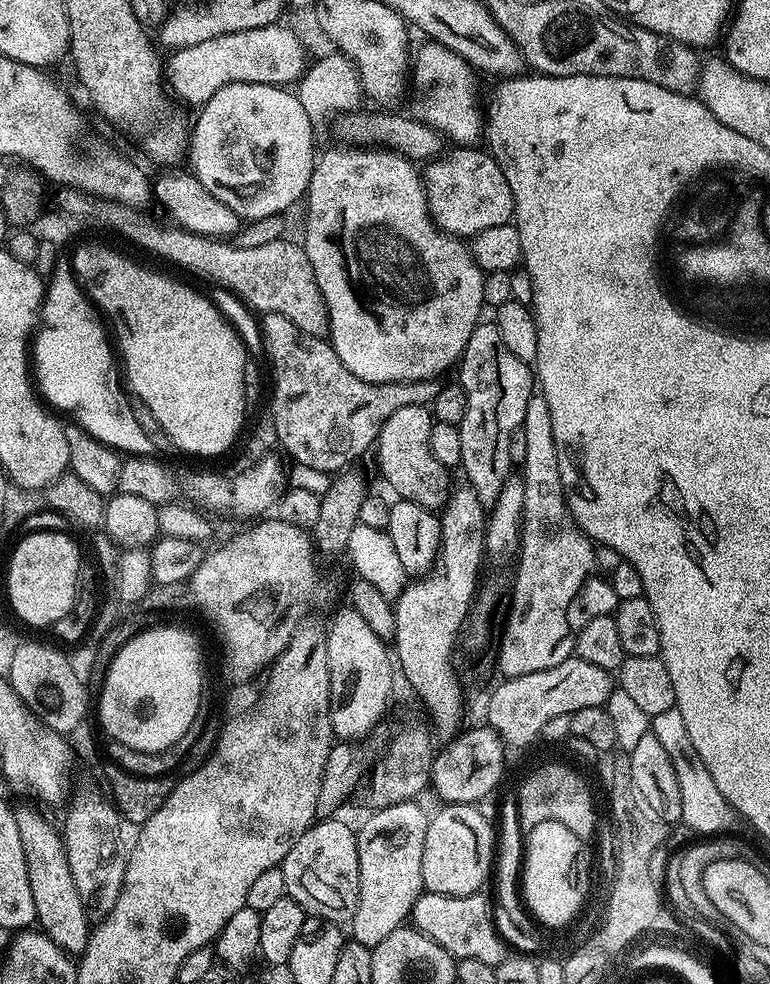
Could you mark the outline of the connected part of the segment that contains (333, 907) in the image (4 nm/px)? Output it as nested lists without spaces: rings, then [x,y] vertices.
[[[320,818],[294,842],[283,862],[286,895],[294,898],[308,916],[343,925],[351,921],[358,906],[360,875],[356,832],[341,818]]]

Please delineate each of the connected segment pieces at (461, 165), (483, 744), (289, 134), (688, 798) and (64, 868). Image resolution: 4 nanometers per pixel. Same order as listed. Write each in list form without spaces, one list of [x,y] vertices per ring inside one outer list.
[[[460,146],[447,156],[433,159],[423,169],[422,185],[428,215],[441,232],[457,238],[475,238],[490,226],[502,226],[513,219],[510,182],[491,151],[480,146]]]
[[[491,726],[483,727],[472,728],[468,733],[465,731],[455,743],[448,746],[453,746],[453,748],[435,753],[432,761],[430,788],[431,791],[434,790],[441,796],[441,801],[449,804],[475,805],[480,802],[476,800],[480,800],[483,796],[488,796],[492,791],[500,788],[500,780],[504,778],[503,742]]]
[[[238,82],[222,86],[222,90],[204,101],[199,112],[200,117],[196,124],[194,120],[190,128],[191,171],[198,182],[202,182],[202,186],[206,186],[206,190],[210,190],[218,202],[226,202],[226,206],[230,206],[241,221],[279,216],[307,197],[318,156],[315,151],[312,153],[314,120],[302,108],[296,94],[284,86]]]
[[[677,708],[665,710],[663,714],[651,717],[651,732],[658,742],[670,754],[670,762],[674,766],[674,774],[678,774],[678,794],[682,794],[682,814],[680,824],[692,832],[701,832],[701,837],[712,838],[717,834],[727,833],[738,821],[738,813],[726,798],[722,798],[722,790],[714,783],[710,770],[706,770],[706,762],[698,758],[698,750],[694,750],[694,742],[690,742],[690,734],[686,731],[686,722]]]
[[[17,807],[15,813],[22,850],[26,854],[26,874],[30,874],[30,890],[34,894],[39,931],[45,932],[65,952],[83,953],[90,935],[90,921],[82,906],[78,886],[74,886],[74,878],[70,874],[61,829],[57,825],[55,828],[36,808]]]

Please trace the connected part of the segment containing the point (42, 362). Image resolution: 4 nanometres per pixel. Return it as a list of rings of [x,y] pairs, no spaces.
[[[67,257],[58,258],[55,270],[48,278],[42,324],[45,328],[41,327],[34,336],[34,380],[39,395],[53,409],[69,412],[75,423],[85,428],[95,440],[115,448],[117,453],[151,457],[152,440],[144,433],[135,410],[128,405],[129,397],[122,387],[122,376],[114,359],[114,348],[105,321],[81,288]]]

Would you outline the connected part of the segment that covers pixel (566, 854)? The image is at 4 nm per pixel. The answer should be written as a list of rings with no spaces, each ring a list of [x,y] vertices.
[[[538,822],[533,828],[530,842],[523,844],[523,903],[541,925],[549,924],[550,929],[560,930],[560,920],[568,920],[576,912],[580,892],[584,892],[584,852],[580,852],[576,836],[564,832],[560,824]]]

